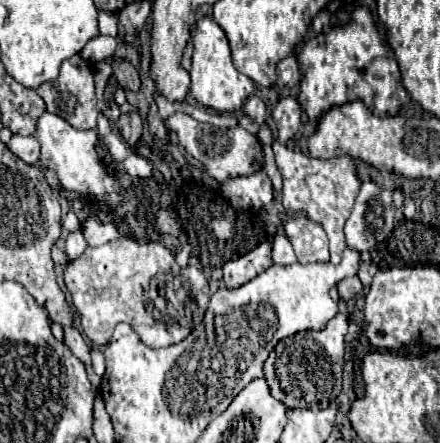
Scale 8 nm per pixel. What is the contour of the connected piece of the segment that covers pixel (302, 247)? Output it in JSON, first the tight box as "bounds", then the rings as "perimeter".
{"bounds":[283,214,329,264],"perimeter":[[[297,214],[297,216],[289,216],[283,222],[283,228],[301,264],[329,262],[327,234],[317,222],[309,220],[307,216]]]}

